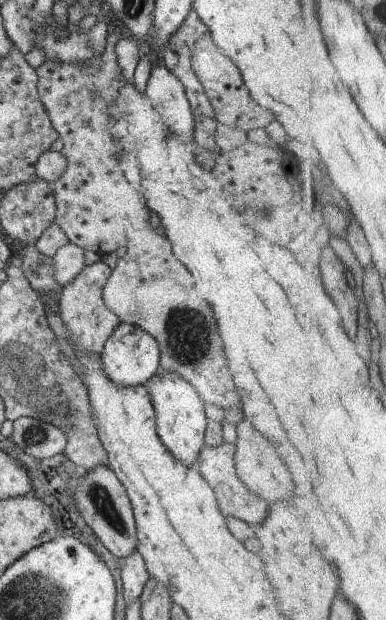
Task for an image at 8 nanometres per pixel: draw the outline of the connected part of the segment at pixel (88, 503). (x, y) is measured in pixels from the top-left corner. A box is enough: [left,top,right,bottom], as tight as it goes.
[74,465,137,557]

